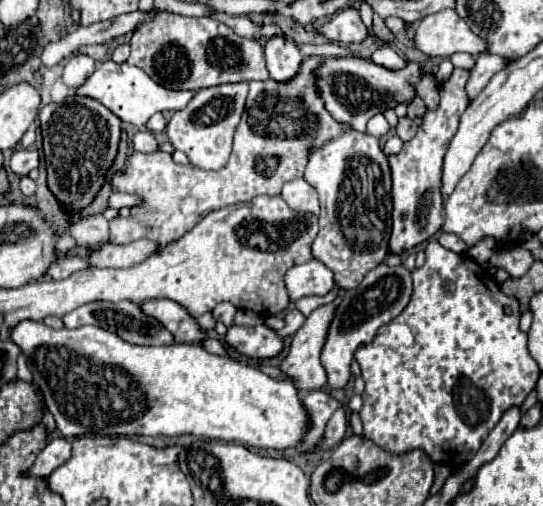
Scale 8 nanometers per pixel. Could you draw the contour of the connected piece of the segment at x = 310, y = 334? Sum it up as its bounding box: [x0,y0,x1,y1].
[281,289,345,391]

